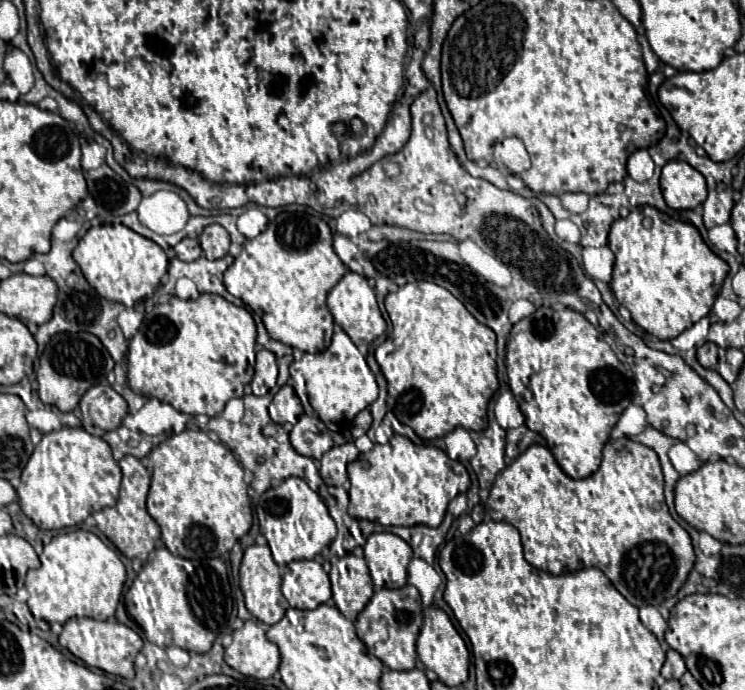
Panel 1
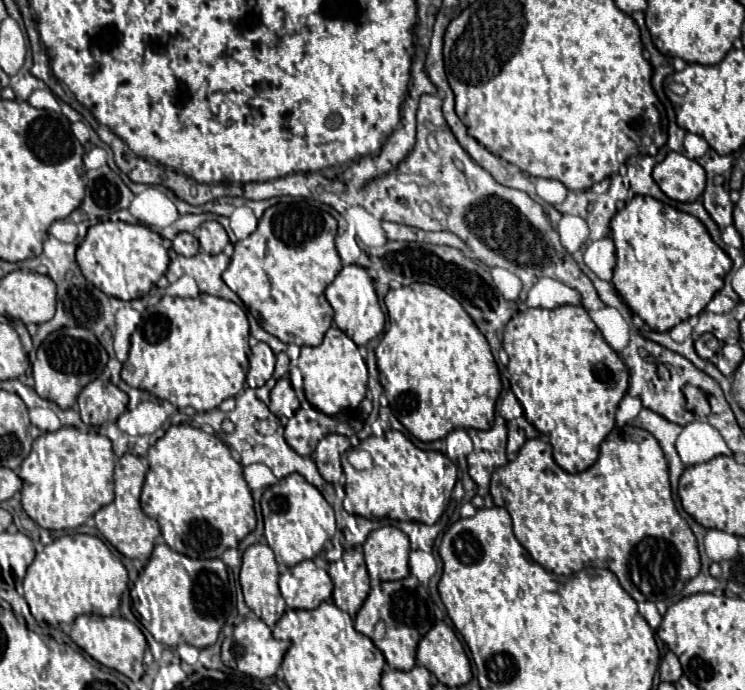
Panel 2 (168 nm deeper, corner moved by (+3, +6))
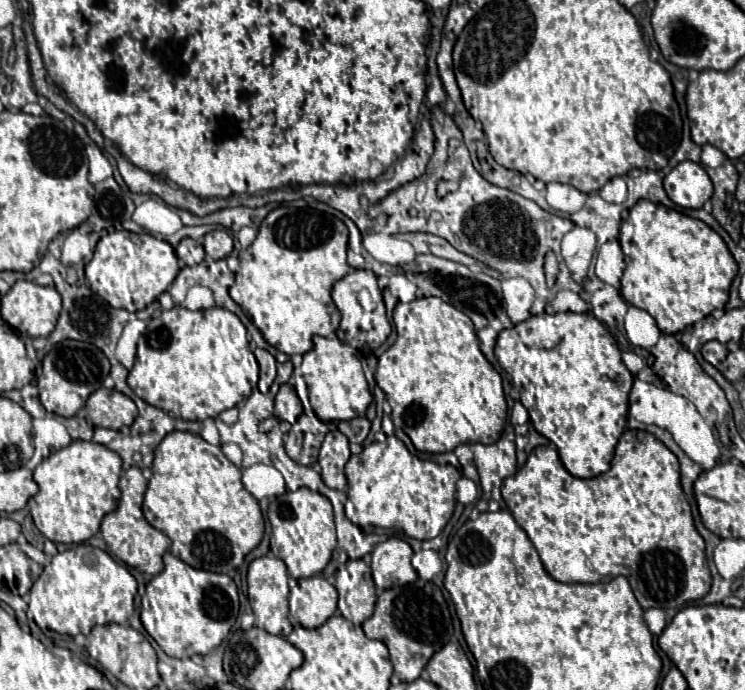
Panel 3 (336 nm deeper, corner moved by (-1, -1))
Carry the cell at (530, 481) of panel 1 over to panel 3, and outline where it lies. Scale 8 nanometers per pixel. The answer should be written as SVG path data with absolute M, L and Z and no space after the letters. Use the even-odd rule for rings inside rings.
M626 430L616 444L610 470L588 480L568 474L554 446L538 446L524 468L502 482L502 498L538 550L546 572L558 582L596 584L626 576L644 610L680 608L690 600L700 600L710 590L712 576L706 564L704 540L694 528L690 506L680 488L678 460L650 432Z

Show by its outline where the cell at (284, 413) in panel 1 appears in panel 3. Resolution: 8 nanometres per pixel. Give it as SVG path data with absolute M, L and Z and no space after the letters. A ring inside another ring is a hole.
M282 384L280 390L278 390L278 394L276 394L276 400L274 400L274 416L280 418L280 420L286 420L290 424L294 424L302 412L302 402L296 396L294 386Z

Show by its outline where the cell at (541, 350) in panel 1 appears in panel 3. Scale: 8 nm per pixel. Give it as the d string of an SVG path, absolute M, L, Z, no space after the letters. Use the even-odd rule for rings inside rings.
M558 312L530 316L514 328L498 334L496 358L500 366L512 374L512 384L520 392L520 402L528 410L532 426L556 444L566 470L576 478L594 478L606 472L614 446L626 428L628 394L634 382L634 376L624 366L618 344L608 328L592 314Z

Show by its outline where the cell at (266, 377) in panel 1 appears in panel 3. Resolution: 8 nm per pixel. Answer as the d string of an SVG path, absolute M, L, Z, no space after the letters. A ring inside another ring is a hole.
M256 348L254 356L256 356L258 364L260 364L260 382L258 382L258 388L260 388L262 394L268 394L268 390L270 390L274 378L276 378L276 360L264 348Z

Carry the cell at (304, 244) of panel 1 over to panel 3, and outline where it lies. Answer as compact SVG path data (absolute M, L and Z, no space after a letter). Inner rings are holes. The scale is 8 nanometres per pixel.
M304 200L294 204L282 204L272 210L260 226L256 240L240 252L240 270L236 272L236 282L230 288L230 296L240 308L250 316L264 338L284 354L306 354L314 348L312 338L330 336L340 324L340 312L330 298L330 290L336 280L348 274L350 266L346 262L346 242L348 228L344 222L332 214L320 212Z

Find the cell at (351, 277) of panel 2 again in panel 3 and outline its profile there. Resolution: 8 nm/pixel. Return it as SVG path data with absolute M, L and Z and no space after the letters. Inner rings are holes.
M350 270L342 280L338 280L332 288L332 300L342 314L340 328L336 336L342 342L348 342L362 354L374 352L380 344L386 342L388 334L392 332L390 322L386 318L386 307L382 291L378 287L377 277L370 270Z

